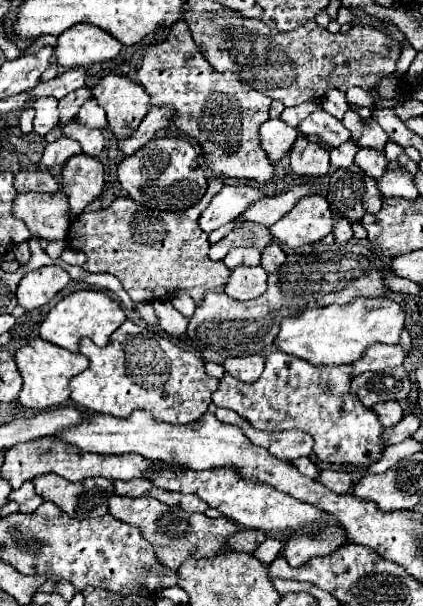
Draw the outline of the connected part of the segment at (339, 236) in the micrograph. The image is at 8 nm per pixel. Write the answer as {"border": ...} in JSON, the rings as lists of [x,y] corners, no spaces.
{"border":[[[338,219],[338,221],[334,223],[334,235],[336,235],[336,241],[338,241],[338,243],[350,241],[350,239],[354,237],[352,223],[348,223],[348,219]]]}

